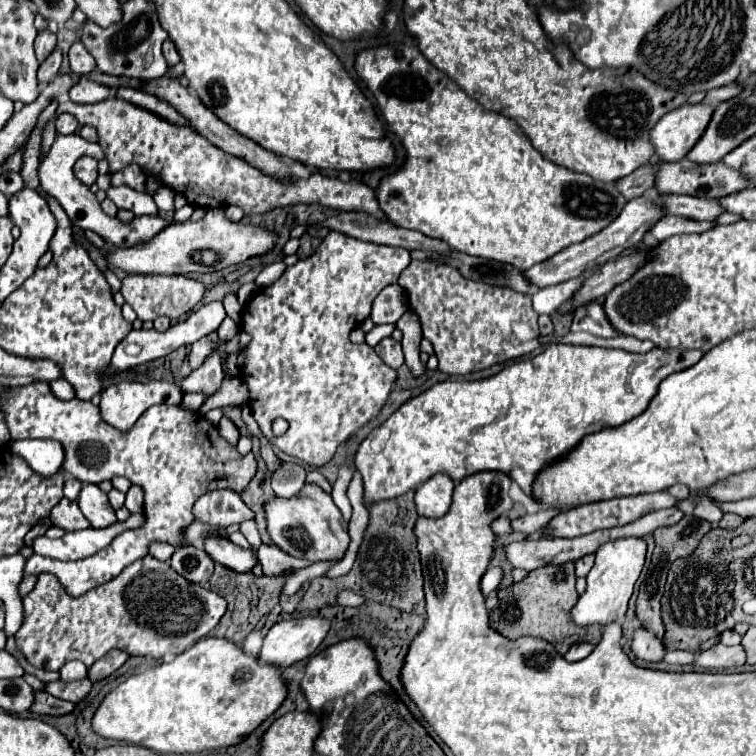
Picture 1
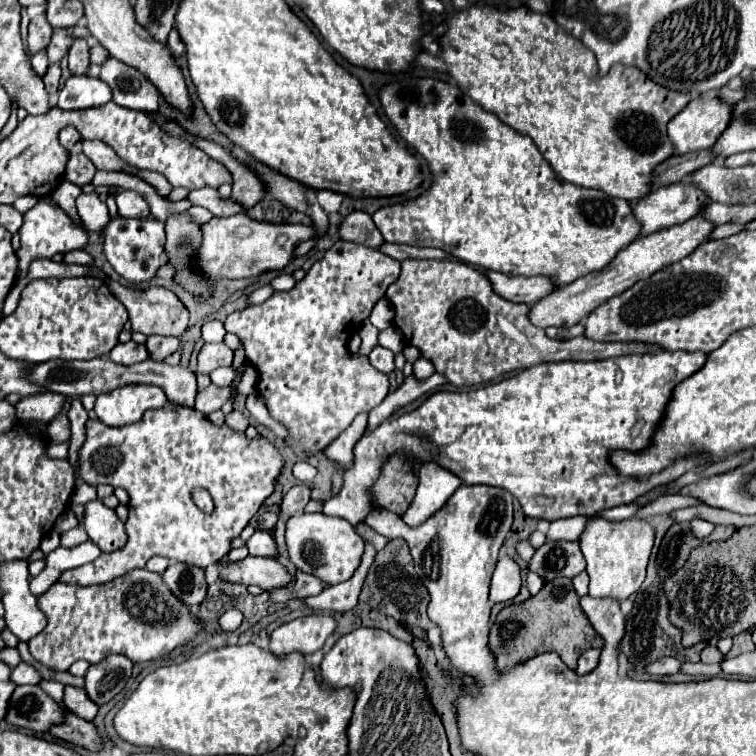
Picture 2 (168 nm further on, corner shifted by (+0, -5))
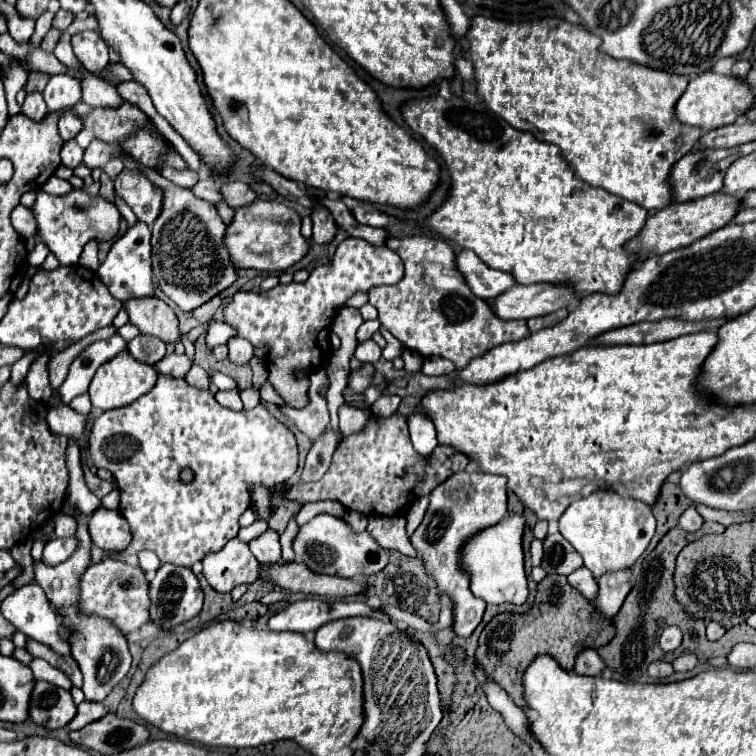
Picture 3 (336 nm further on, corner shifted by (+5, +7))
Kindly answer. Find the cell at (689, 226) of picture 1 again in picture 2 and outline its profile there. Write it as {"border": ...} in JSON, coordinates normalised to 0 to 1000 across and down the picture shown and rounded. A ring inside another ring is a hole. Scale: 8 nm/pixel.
{"border":[[[956,296],[956,299],[948,299],[940,310],[940,315],[964,315],[970,310],[978,310],[985,304],[985,296]]]}

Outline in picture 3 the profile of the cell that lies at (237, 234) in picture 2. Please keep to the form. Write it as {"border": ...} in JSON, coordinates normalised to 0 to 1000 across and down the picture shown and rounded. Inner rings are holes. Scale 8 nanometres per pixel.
{"border":[[[339,265],[310,278],[307,294],[299,296],[299,331],[304,333],[310,349],[317,354],[376,360],[403,339],[410,328],[410,320],[399,315],[398,291],[392,278],[384,278],[381,272]]]}

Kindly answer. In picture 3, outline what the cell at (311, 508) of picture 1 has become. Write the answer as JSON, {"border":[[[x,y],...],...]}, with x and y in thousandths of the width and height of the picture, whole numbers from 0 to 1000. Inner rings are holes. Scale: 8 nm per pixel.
{"border":[[[421,680],[415,688],[397,696],[386,725],[392,730],[392,743],[405,746],[418,759],[442,759],[452,765],[466,765],[471,759],[489,762],[513,746],[513,730],[503,725],[487,704],[471,706],[452,685],[437,680]]]}

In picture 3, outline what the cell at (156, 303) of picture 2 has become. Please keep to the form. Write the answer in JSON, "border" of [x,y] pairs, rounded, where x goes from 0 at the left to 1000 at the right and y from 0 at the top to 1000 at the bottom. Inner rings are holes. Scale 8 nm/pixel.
{"border":[[[196,392],[193,397],[167,397],[164,402],[172,426],[188,439],[214,447],[217,452],[233,452],[238,444],[235,421],[230,410],[212,394]]]}

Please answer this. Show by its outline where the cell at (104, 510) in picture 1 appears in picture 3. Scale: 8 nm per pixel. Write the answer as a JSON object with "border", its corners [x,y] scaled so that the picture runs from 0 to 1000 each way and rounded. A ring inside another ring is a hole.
{"border":[[[138,669],[124,675],[124,680],[119,683],[116,704],[124,722],[130,722],[132,728],[156,730],[156,728],[164,728],[175,714],[172,696],[161,683],[161,677],[143,675]]]}

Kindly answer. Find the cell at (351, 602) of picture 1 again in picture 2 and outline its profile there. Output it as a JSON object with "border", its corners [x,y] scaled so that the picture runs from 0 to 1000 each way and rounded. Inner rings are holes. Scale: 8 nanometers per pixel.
{"border":[[[483,718],[475,754],[464,767],[459,767],[454,772],[446,772],[446,775],[435,775],[435,778],[430,778],[425,786],[419,786],[414,791],[401,791],[401,799],[406,804],[430,807],[430,810],[435,810],[435,807],[459,810],[459,807],[470,804],[475,783],[478,783],[478,775],[480,775],[480,767],[483,767],[488,751],[495,743],[496,734],[497,728],[495,724],[488,718]]]}

